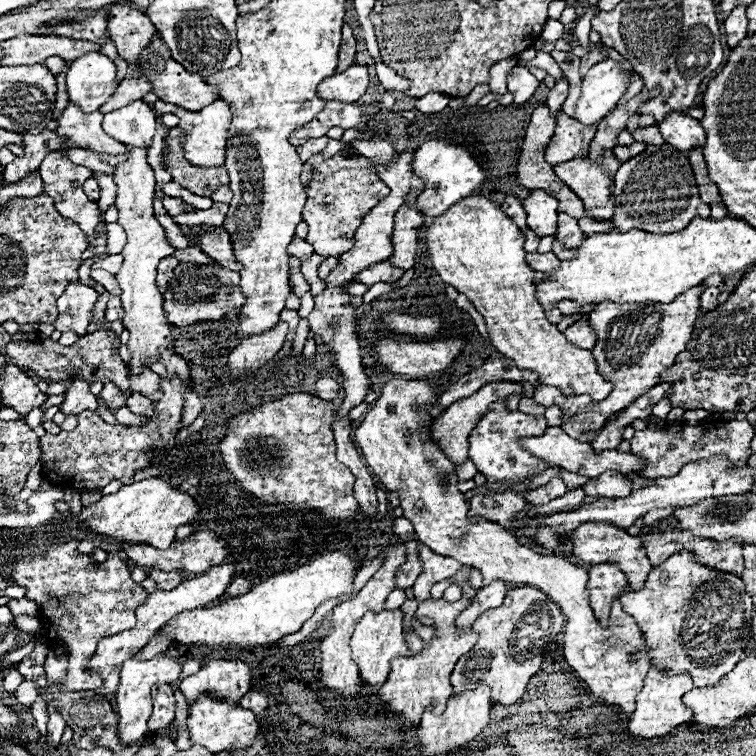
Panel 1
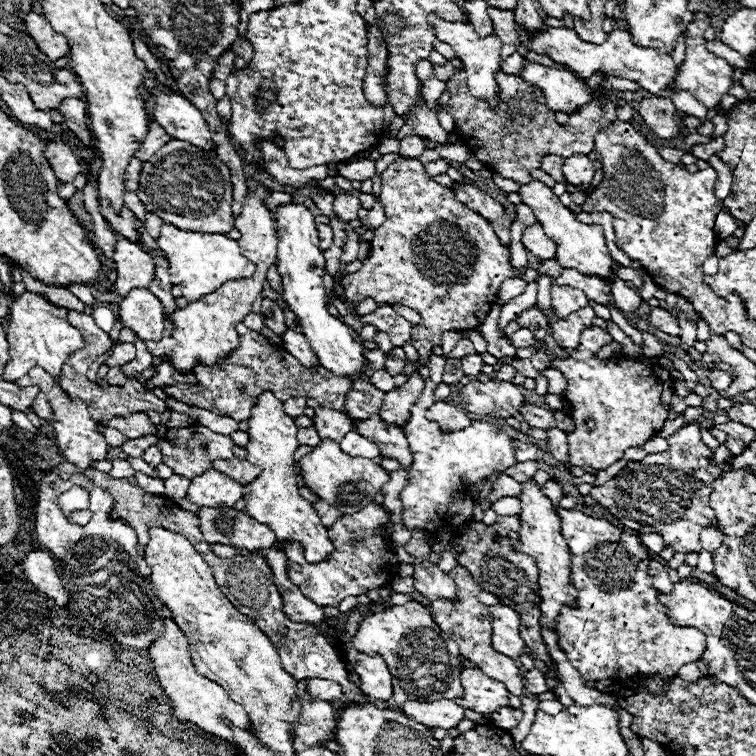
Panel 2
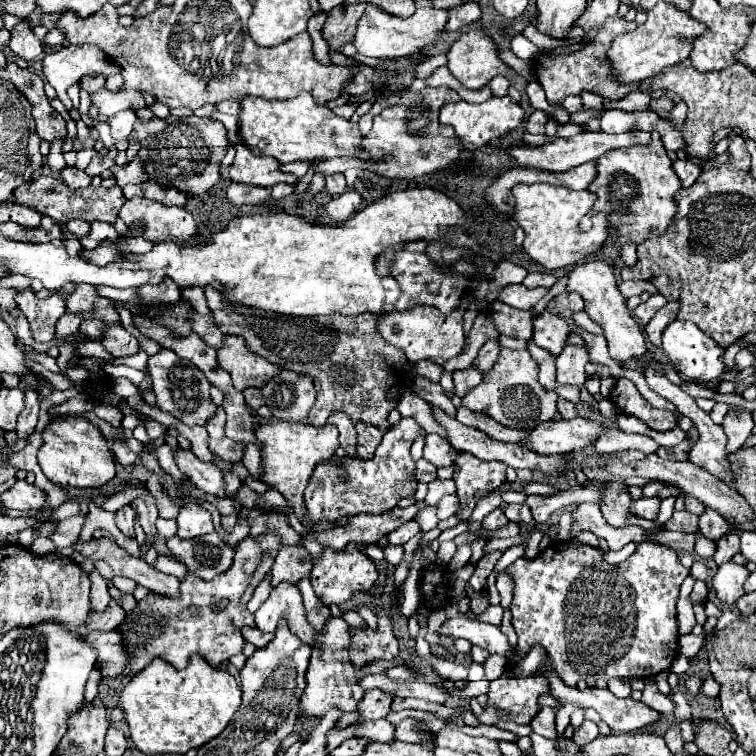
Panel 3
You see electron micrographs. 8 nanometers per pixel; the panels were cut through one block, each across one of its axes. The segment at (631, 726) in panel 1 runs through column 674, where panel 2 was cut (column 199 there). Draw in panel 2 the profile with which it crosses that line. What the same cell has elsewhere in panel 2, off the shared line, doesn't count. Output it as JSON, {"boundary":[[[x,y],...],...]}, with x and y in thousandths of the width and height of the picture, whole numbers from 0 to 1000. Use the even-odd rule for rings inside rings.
{"boundary":[[[220,817],[214,820],[217,825],[217,841],[206,844],[198,857],[196,857],[196,865],[204,876],[204,886],[206,886],[206,894],[209,894],[209,902],[212,907],[217,910],[220,921],[228,926],[228,937],[230,937],[230,944],[238,950],[238,952],[249,952],[249,955],[257,955],[262,958],[270,968],[275,971],[283,971],[288,976],[296,976],[302,981],[307,981],[307,966],[291,955],[291,950],[302,950],[307,958],[312,958],[315,963],[323,963],[328,966],[331,955],[328,955],[328,947],[323,942],[323,937],[317,931],[312,931],[296,910],[291,910],[286,902],[265,894],[254,878],[254,870],[249,865],[249,847],[243,844],[243,839],[235,833],[235,828],[230,825],[230,820]]]}

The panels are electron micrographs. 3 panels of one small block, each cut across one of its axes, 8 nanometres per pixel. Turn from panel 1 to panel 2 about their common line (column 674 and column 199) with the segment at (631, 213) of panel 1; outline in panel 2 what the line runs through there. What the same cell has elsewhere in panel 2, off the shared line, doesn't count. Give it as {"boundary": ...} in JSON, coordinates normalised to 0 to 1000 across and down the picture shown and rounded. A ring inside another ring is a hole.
{"boundary":[[[241,185],[220,188],[196,214],[188,217],[183,262],[193,272],[193,280],[201,280],[217,294],[233,296],[238,302],[254,302],[254,307],[304,307],[310,302],[304,222],[294,212],[288,212],[286,204],[270,201],[267,196],[259,196]]]}

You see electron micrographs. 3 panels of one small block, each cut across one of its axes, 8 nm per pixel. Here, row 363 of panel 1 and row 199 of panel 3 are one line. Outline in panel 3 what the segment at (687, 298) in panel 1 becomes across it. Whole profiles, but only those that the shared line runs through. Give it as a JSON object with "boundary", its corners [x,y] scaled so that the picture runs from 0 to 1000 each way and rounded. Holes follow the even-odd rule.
{"boundary":[[[862,175],[862,190],[852,196],[820,196],[804,201],[791,212],[788,238],[780,243],[780,251],[788,262],[788,283],[802,283],[807,299],[815,304],[815,320],[825,323],[849,323],[860,315],[862,307],[881,307],[889,296],[897,272],[892,257],[902,249],[902,241],[892,230],[889,212],[884,209],[870,175]]]}

